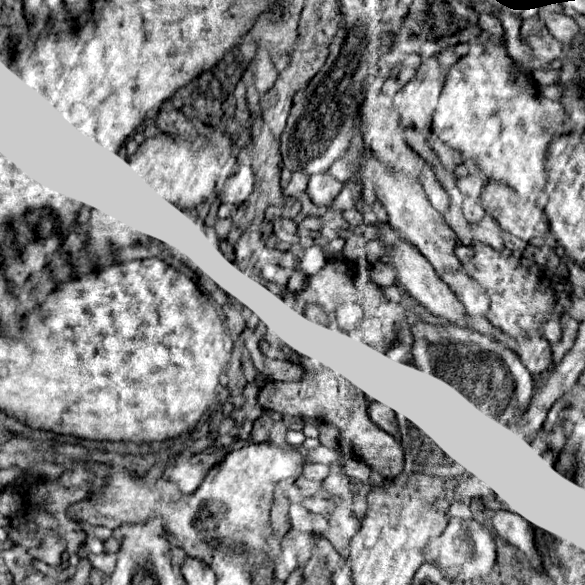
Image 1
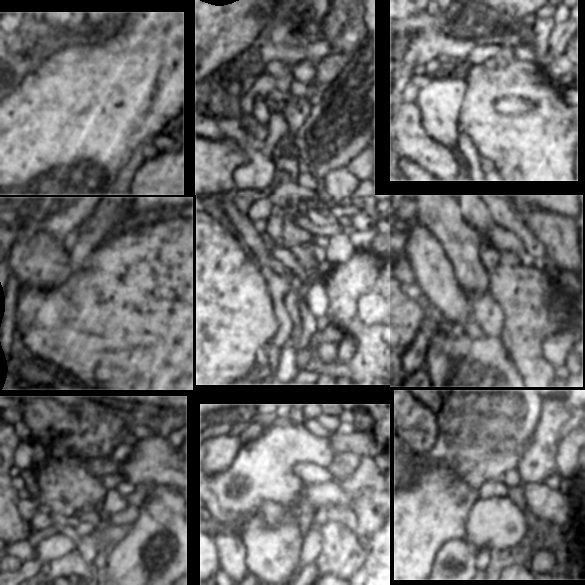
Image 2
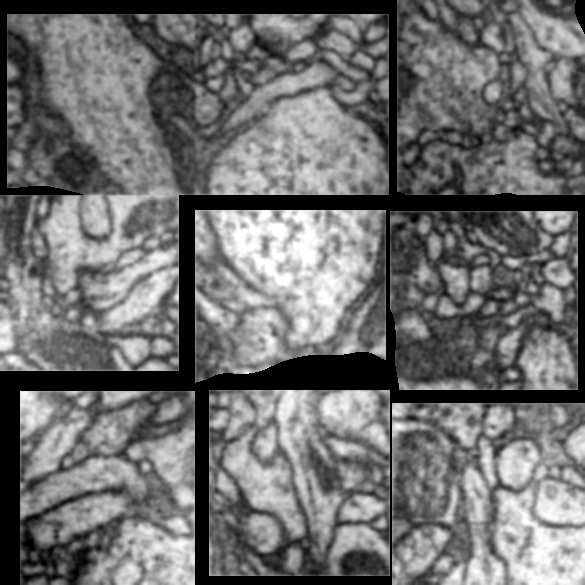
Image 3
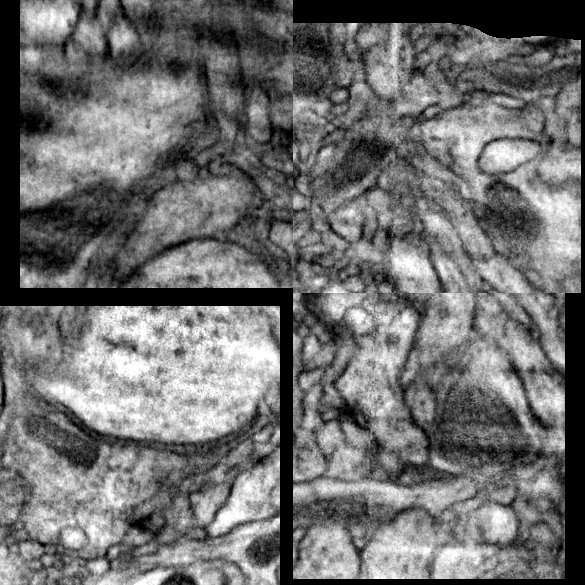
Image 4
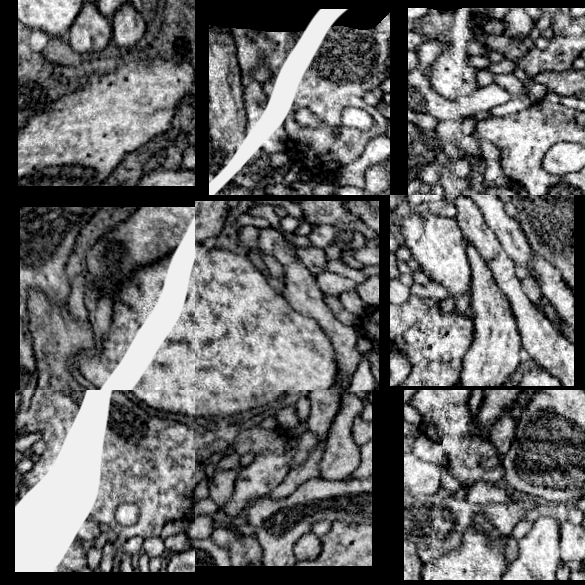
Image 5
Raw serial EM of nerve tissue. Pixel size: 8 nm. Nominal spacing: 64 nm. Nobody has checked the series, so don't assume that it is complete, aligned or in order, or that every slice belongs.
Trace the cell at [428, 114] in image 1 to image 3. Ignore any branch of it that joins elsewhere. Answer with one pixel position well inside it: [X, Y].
[101, 291]

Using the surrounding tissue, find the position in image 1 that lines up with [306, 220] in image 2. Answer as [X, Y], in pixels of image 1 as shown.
[273, 237]

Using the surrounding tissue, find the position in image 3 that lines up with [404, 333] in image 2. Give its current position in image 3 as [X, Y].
[151, 538]

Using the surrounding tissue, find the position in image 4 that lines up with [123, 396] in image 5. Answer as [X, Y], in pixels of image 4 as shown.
[76, 426]

